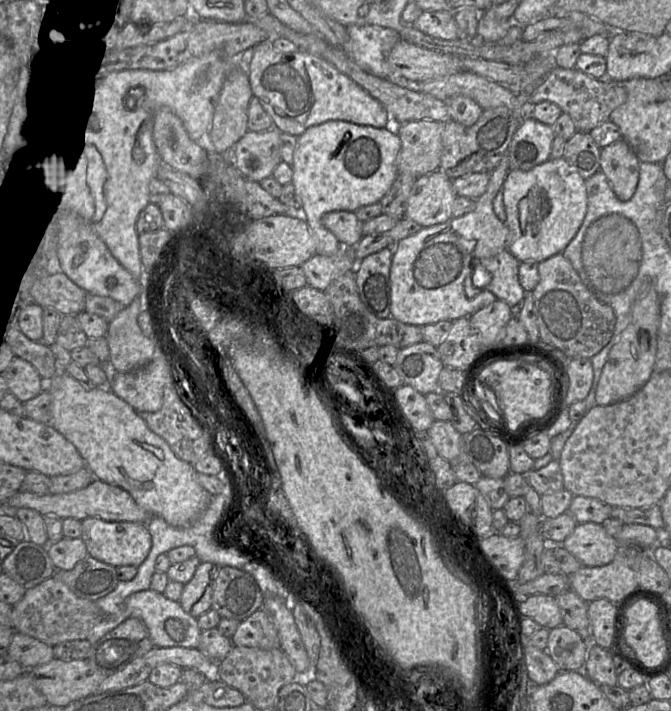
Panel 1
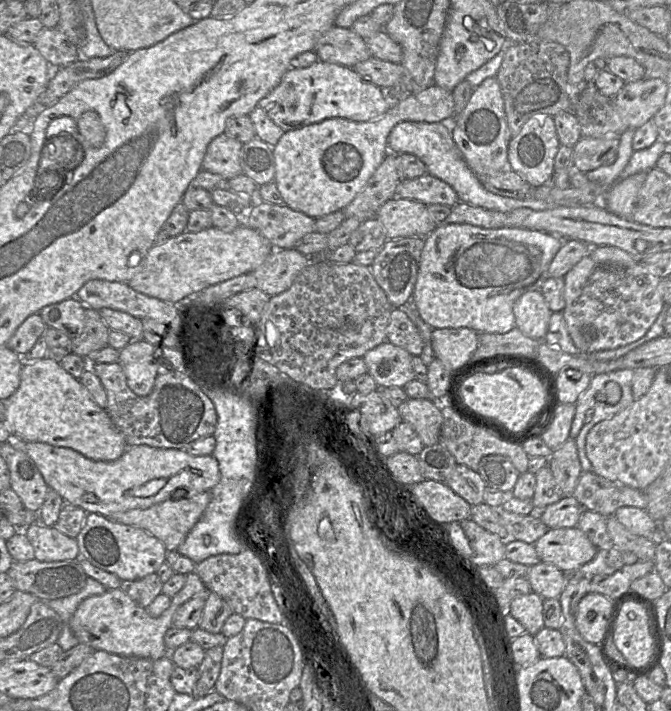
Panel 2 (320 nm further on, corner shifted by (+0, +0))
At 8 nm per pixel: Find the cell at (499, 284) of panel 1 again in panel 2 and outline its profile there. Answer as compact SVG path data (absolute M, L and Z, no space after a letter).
M539 289L523 293L513 305L516 327L526 336L544 340L552 311Z

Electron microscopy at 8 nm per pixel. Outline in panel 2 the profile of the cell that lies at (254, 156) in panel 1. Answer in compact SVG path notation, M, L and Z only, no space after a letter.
M222 133L207 146L202 169L227 180L242 174L240 165L242 147L241 142Z

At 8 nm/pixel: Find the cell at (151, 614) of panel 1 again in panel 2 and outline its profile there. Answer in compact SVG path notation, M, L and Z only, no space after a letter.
M195 571L186 574L183 588L172 597L168 609L159 617L154 618L121 589L111 589L104 594L83 600L72 616L69 626L79 643L87 644L94 650L103 650L126 657L159 659L169 655L164 636L173 627L173 617L177 609L194 596L207 596L208 592Z

